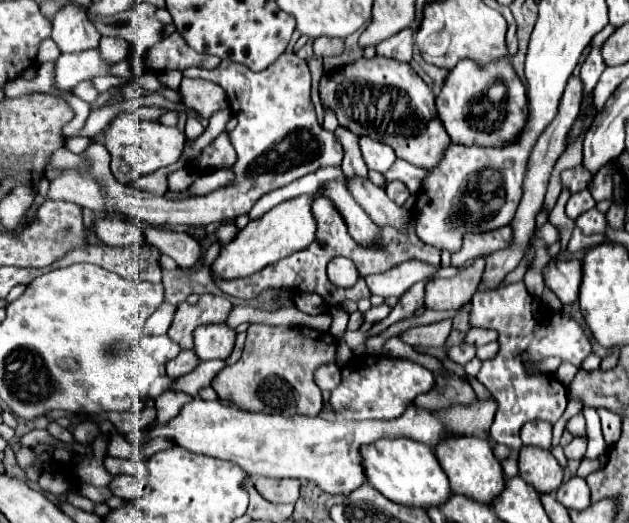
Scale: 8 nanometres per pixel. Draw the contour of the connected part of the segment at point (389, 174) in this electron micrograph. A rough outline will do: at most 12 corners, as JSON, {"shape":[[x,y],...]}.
{"shape":[[400,158],[392,164],[392,168],[384,172],[386,182],[410,180],[410,172],[422,170],[408,164]]}

